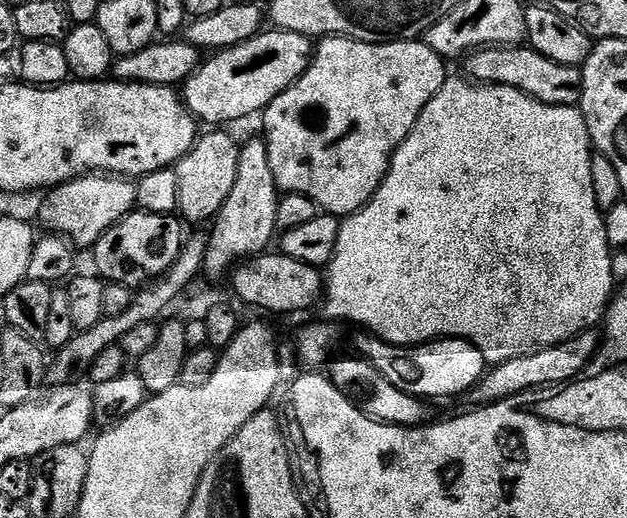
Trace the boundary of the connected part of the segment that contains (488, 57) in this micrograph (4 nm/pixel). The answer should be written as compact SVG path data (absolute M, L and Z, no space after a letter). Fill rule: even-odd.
M528 45L515 47L487 47L474 51L468 56L470 80L482 85L496 85L510 87L522 91L537 99L540 103L555 105L556 107L575 107L581 102L583 93L583 77L581 67L559 65L551 61L551 57L543 57L543 53L534 51Z

